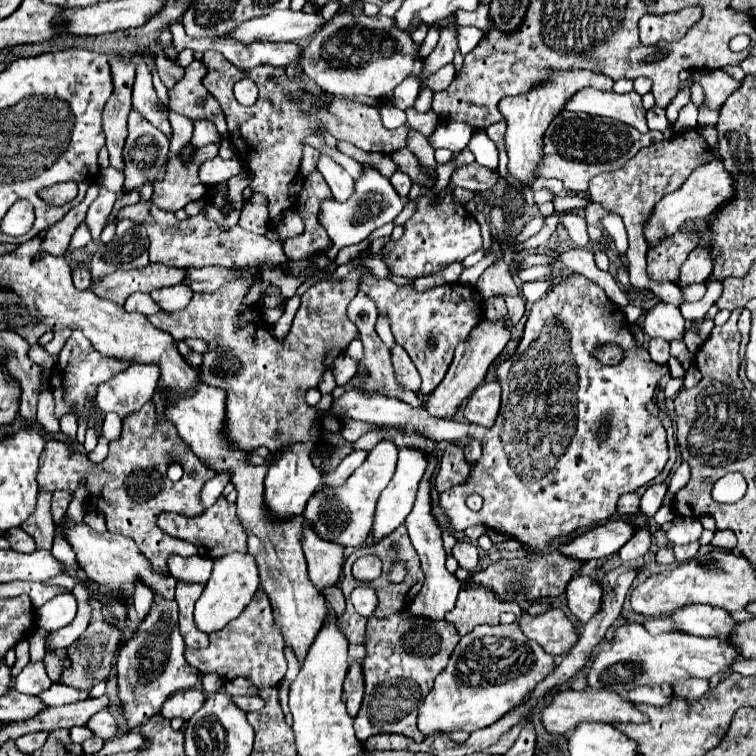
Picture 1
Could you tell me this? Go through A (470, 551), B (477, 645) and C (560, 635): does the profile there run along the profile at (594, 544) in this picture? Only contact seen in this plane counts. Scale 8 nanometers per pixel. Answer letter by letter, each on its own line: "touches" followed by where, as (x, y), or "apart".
A: apart
B: apart
C: apart

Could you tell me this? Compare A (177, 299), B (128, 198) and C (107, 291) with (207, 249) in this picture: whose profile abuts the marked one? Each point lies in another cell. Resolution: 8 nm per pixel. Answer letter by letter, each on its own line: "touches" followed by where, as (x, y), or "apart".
A: apart
B: touches (125, 206)
C: touches (166, 264)

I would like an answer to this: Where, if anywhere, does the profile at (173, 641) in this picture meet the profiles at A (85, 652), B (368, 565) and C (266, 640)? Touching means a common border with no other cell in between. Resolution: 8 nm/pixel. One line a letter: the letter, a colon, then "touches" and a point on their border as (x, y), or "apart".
A: touches (116, 653)
B: apart
C: touches (190, 664)

